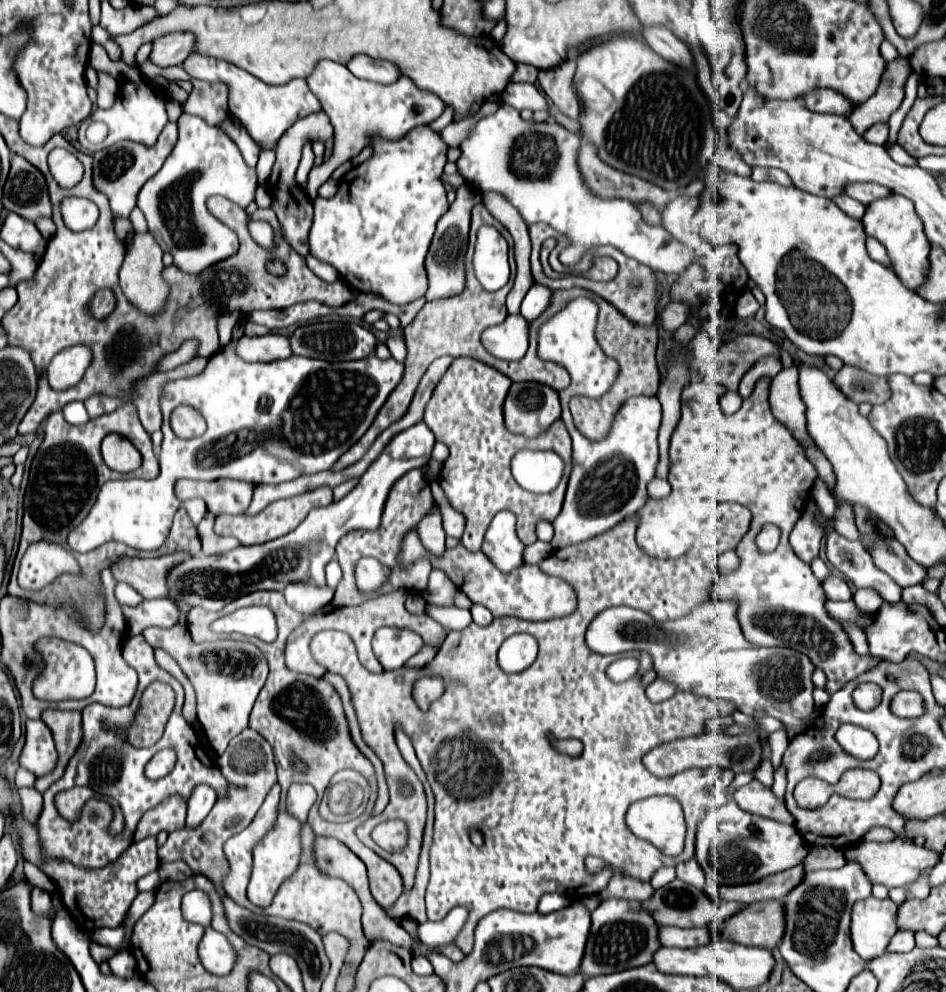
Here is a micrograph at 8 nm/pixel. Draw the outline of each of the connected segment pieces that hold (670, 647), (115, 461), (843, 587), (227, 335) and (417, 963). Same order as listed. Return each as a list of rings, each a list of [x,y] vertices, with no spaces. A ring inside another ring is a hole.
[[[724,599],[724,601],[710,601],[702,605],[700,609],[694,609],[692,615],[672,621],[672,623],[656,623],[648,613],[632,609],[632,607],[610,607],[602,611],[588,627],[586,631],[586,645],[602,655],[618,655],[624,651],[648,651],[654,659],[654,669],[658,677],[664,677],[672,683],[678,685],[678,691],[692,691],[696,695],[710,697],[714,701],[726,699],[736,703],[738,711],[750,715],[750,717],[774,717],[780,719],[790,727],[788,737],[794,737],[802,731],[804,719],[814,713],[814,683],[812,683],[812,673],[814,665],[810,663],[808,657],[794,649],[786,647],[754,647],[748,643],[742,635],[740,623],[736,619],[738,613],[738,603],[734,599]]]
[[[108,435],[102,441],[102,457],[106,465],[120,473],[136,471],[142,465],[142,457],[134,445],[128,443],[122,435]]]
[[[832,573],[830,577],[826,577],[824,583],[822,583],[822,587],[824,587],[824,593],[826,593],[826,597],[830,601],[848,601],[852,597],[850,595],[850,587],[844,581],[844,577],[840,577],[836,573]]]
[[[224,313],[220,315],[218,321],[218,331],[220,331],[220,347],[226,347],[232,341],[232,329],[236,325],[236,315],[234,313]]]
[[[414,957],[412,959],[412,969],[416,975],[432,975],[434,969],[426,957]]]

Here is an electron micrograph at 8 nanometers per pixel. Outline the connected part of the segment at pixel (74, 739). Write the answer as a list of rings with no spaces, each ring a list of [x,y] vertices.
[[[46,709],[42,713],[42,721],[50,727],[54,741],[56,741],[56,749],[58,749],[58,765],[52,773],[42,775],[36,779],[36,789],[40,793],[44,793],[54,781],[58,781],[70,761],[70,757],[74,755],[74,751],[80,745],[80,737],[82,737],[82,723],[80,723],[80,711],[56,711],[56,709]]]

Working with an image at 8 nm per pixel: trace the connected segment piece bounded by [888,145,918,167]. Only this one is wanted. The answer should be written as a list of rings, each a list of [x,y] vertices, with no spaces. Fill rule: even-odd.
[[[900,145],[890,147],[890,149],[888,149],[888,153],[890,153],[890,157],[892,157],[896,163],[900,163],[900,165],[908,165],[908,167],[918,165],[918,163],[916,163],[916,159],[914,159],[912,155],[908,155]]]

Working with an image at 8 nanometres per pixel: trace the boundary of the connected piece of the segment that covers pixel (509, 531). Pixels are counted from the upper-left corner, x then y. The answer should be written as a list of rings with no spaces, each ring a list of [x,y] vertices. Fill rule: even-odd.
[[[500,511],[492,519],[492,529],[486,531],[482,551],[496,563],[498,569],[512,571],[524,563],[526,545],[516,535],[514,515],[510,511]]]

